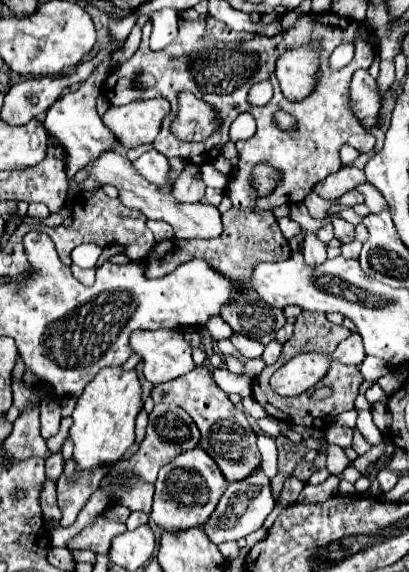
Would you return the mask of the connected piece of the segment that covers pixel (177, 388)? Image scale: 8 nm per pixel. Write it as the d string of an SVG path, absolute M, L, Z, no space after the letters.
M197 367L183 377L155 385L153 401L155 403L173 401L175 405L185 409L193 417L193 421L197 423L197 427L201 431L199 445L211 457L215 457L215 463L219 465L219 469L223 471L223 475L229 483L245 479L249 473L253 473L259 467L261 455L257 451L257 435L253 433L253 429L247 421L247 415L243 411L235 409L235 405L227 399L227 395L211 379L211 371L207 367Z

